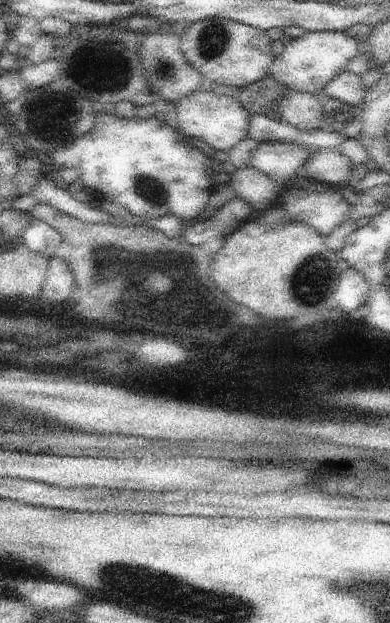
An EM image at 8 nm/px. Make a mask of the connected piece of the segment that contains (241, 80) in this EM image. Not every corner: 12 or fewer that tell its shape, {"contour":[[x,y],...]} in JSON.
{"contour":[[204,18],[180,34],[188,64],[238,90],[270,74],[266,30]]}

